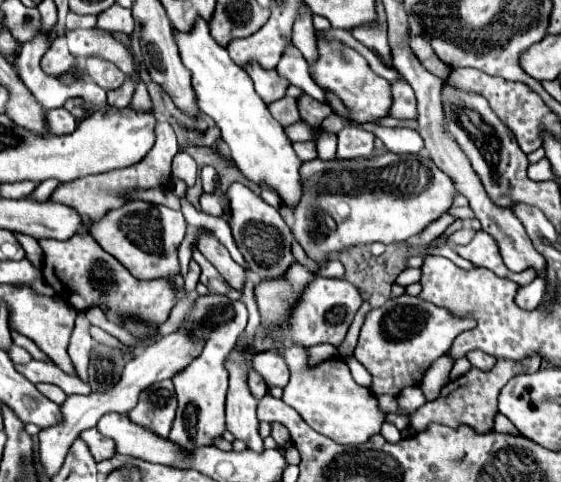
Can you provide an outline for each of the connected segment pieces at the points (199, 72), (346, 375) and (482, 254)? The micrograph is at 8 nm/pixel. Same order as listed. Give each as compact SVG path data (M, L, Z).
M199 19L191 33L179 35L175 31L179 43L179 55L183 65L191 71L193 79L191 85L195 87L199 109L209 115L221 131L221 139L231 149L231 159L239 167L241 175L259 185L269 187L273 193L279 195L281 203L289 209L295 209L301 195L303 185L299 177L299 167L303 161L295 155L293 143L285 135L279 121L273 119L263 99L253 89L251 77L229 57L225 47L219 47L215 39L211 39L209 25Z
M305 347L279 351L291 367L291 381L283 389L283 401L293 407L311 429L341 445L361 445L381 431L387 413L379 407L377 397L371 395L369 389L355 383L343 359L329 359L317 367L309 367Z
M477 231L475 237L467 245L459 245L459 247L455 247L455 251L463 259L471 261L475 267L485 267L485 269L493 271L495 275L511 279L511 281L515 281L519 285L527 285L529 281L535 279L533 271L523 271L523 273L509 271L505 267L503 259L501 259L501 255L499 255L499 249L495 247L495 241L485 231Z

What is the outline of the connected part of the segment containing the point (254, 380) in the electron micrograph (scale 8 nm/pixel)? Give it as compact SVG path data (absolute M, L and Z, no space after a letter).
M251 371L251 375L249 375L249 387L251 387L251 393L253 393L257 399L261 399L263 395L269 393L269 387L267 387L265 379L263 379L257 371Z

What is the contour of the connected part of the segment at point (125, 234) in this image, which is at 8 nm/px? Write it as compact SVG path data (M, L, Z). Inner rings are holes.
M127 201L119 209L107 211L101 219L89 223L87 233L119 263L123 263L131 275L143 281L151 279L167 279L175 283L177 301L183 295L183 277L181 265L177 257L177 249L185 237L187 221L181 211L169 211L165 207L151 207L149 211L141 211L141 201ZM91 225L91 227L89 227Z

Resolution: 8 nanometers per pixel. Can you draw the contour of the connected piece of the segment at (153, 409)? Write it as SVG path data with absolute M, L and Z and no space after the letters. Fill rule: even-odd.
M173 381L153 383L139 395L139 403L131 409L131 421L145 427L147 431L167 439L171 423L175 419L177 399Z

